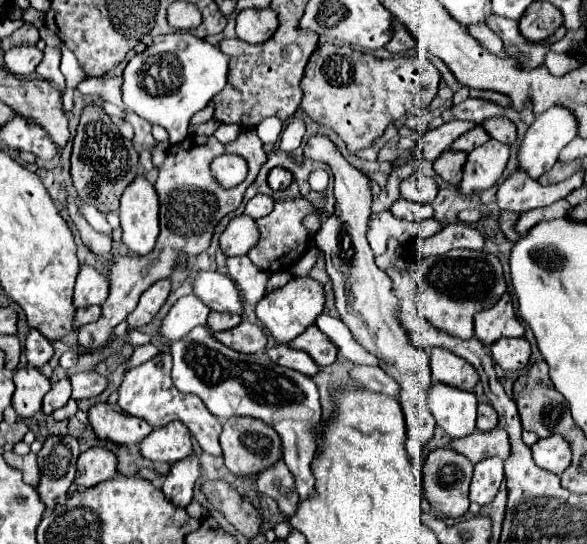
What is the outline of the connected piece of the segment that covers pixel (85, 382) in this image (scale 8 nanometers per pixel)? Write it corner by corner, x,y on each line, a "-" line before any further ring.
79,372
71,374
69,382
73,386
71,398
81,400
81,398
97,398
109,384
109,380
97,372

